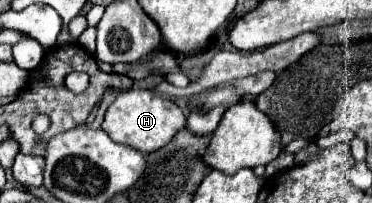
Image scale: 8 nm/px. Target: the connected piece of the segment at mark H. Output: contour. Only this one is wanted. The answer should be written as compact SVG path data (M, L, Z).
M131 88L127 92L121 92L107 108L101 128L113 138L113 142L127 144L135 150L141 150L143 154L151 154L169 144L171 138L185 128L185 114L173 100L165 96L153 94L151 90Z

